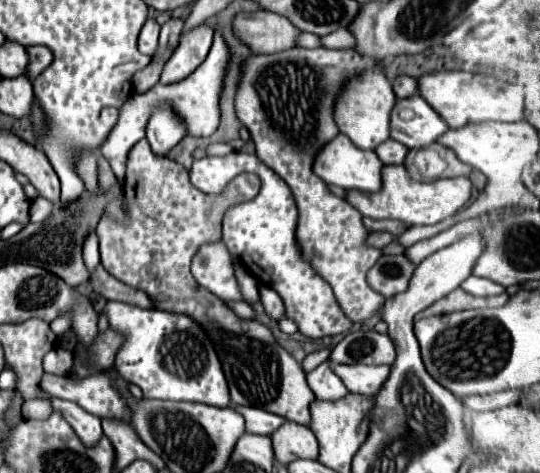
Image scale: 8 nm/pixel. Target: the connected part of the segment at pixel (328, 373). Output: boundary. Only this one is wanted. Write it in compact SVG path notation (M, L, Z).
M325 361L317 369L307 373L307 383L317 399L341 399L341 395L349 393L339 375L335 375L331 361Z

